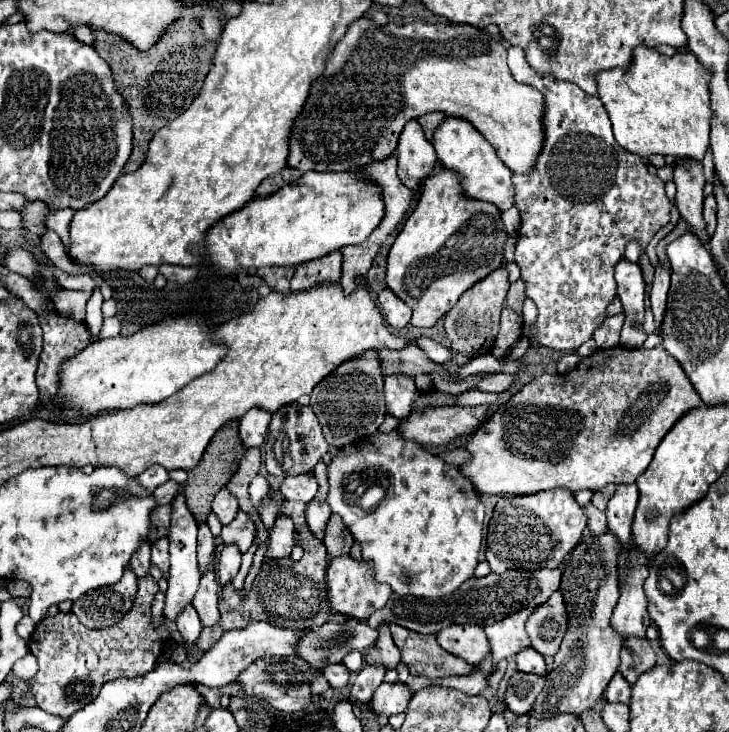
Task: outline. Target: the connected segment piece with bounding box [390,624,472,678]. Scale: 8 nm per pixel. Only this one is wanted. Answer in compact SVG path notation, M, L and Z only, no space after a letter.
M390 624L390 630L394 644L402 652L402 662L408 668L412 668L412 674L440 678L440 676L456 676L472 672L472 666L466 660L442 650L436 644L434 634L412 632L398 624Z

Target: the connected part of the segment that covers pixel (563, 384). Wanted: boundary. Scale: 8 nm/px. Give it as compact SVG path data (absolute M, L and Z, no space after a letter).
M656 346L652 350L646 348L608 348L608 350L596 350L590 356L582 358L580 364L568 372L568 374L542 374L538 378L534 378L530 384L522 386L506 404L500 406L498 412L494 412L486 424L482 424L478 430L474 430L474 434L470 434L468 442L466 442L466 450L472 454L462 466L460 472L462 476L466 476L478 494L488 494L488 496L528 496L528 494L536 494L542 490L552 490L552 488L568 488L570 492L576 490L602 490L606 484L634 484L636 478L650 466L652 462L652 454L656 450L656 446L660 444L660 440L668 434L668 430L674 426L674 422L688 410L700 406L702 400L696 394L694 386L690 384L688 376L684 374L682 366L678 364L678 360L674 360L674 356L670 356L662 346Z

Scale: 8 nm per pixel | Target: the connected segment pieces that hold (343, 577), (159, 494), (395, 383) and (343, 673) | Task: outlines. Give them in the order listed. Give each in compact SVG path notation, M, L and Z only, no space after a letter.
M352 554L330 558L328 570L326 570L326 582L328 582L328 590L330 590L332 610L340 612L340 614L348 614L356 620L366 620L372 612L382 608L392 594L392 588L388 584L378 584L374 580L374 564L370 564L362 558L356 560L356 558L352 558Z
M168 480L166 484L162 484L162 486L158 486L156 490L154 490L154 500L158 502L158 504L170 504L172 502L172 498L176 496L176 492L180 490L182 486L180 484L176 484L174 480Z
M392 374L384 380L384 398L388 414L396 418L406 418L412 412L414 400L418 398L418 388L410 376Z
M328 664L322 668L322 676L328 680L332 688L342 688L348 684L348 670L340 664Z

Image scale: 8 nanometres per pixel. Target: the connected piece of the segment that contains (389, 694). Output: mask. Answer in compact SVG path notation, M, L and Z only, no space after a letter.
M382 682L378 686L378 690L374 692L370 706L376 714L392 716L392 714L400 714L406 710L406 706L410 704L410 696L412 696L412 690L408 684L404 684L404 682L396 682L396 684Z

